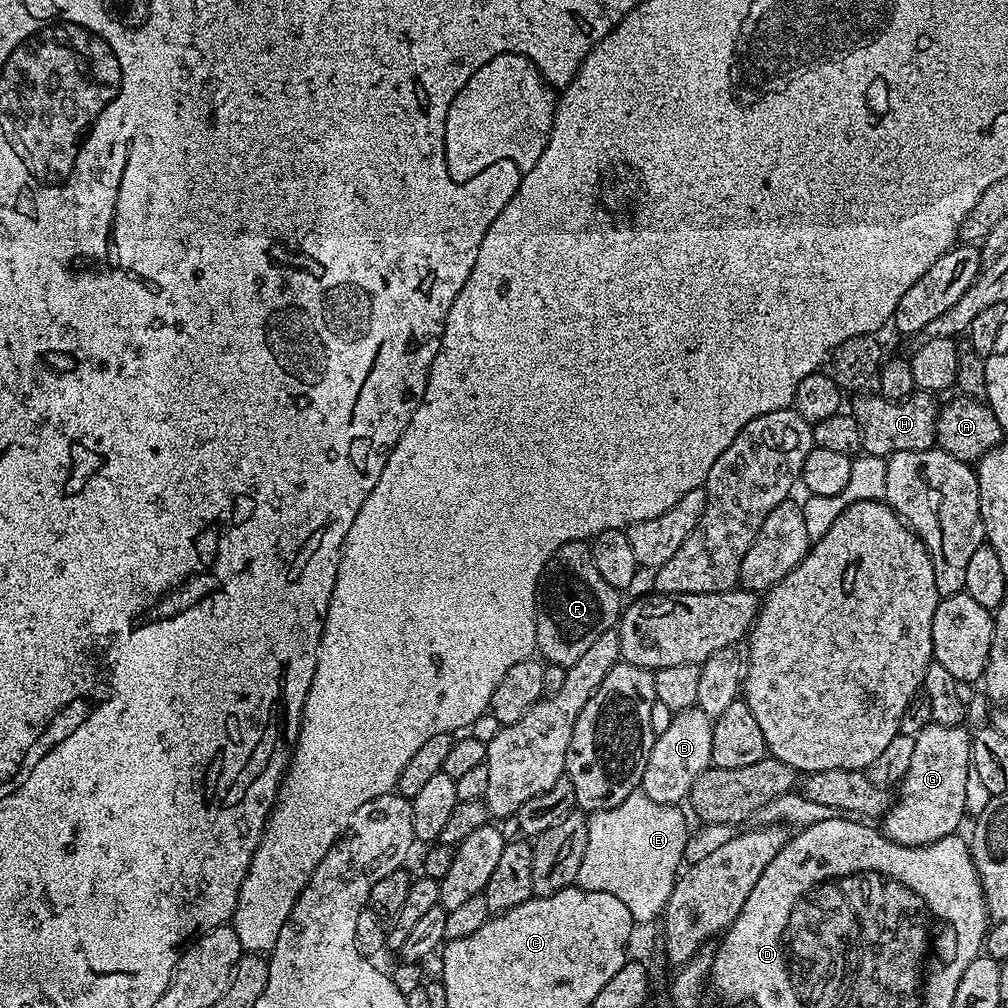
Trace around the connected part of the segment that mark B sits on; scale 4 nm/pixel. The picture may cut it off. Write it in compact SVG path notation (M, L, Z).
M688 708L672 717L670 727L656 737L642 774L639 791L659 804L675 804L687 801L688 792L698 774L702 774L712 764L712 726L714 721L701 708Z

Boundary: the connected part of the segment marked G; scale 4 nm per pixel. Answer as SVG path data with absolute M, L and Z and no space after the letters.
M930 723L923 728L916 737L914 742L914 755L910 761L910 770L906 770L903 780L898 785L898 791L900 791L900 797L895 797L894 803L889 807L888 811L884 813L882 817L882 831L885 836L889 836L894 842L899 844L905 844L911 848L917 848L919 844L933 844L938 842L942 838L947 836L957 835L960 823L964 820L964 811L968 808L968 780L970 784L970 769L972 767L972 736L970 732L967 732L967 727L955 724L954 726L942 726L938 723Z

